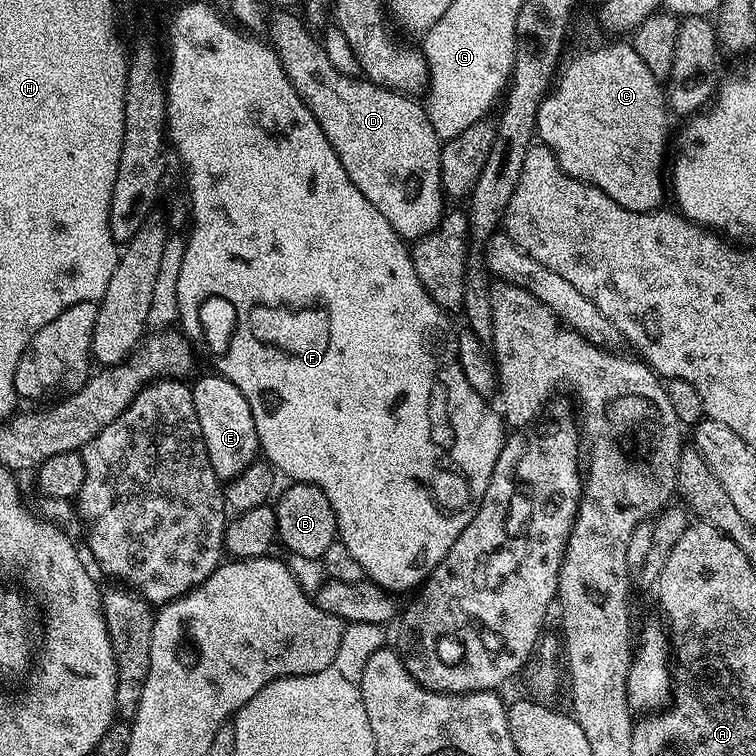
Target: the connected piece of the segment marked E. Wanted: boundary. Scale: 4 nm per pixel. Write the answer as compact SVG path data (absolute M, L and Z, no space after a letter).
M213 374L204 376L191 385L194 410L198 414L198 426L206 442L206 454L214 474L222 482L233 480L246 466L257 459L260 452L258 430L254 426L254 414L250 414L250 402L242 398L242 390L226 377Z

